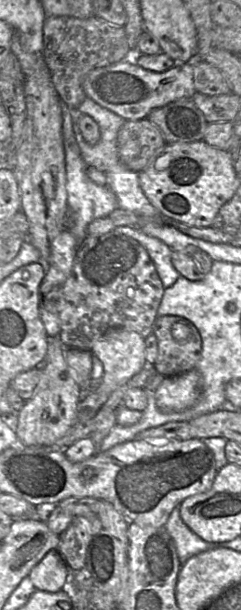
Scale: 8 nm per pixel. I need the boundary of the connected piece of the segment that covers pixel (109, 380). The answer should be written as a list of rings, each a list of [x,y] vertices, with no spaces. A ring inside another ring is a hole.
[[[124,328],[110,329],[90,349],[103,364],[103,376],[94,389],[110,395],[147,364],[144,338]]]

